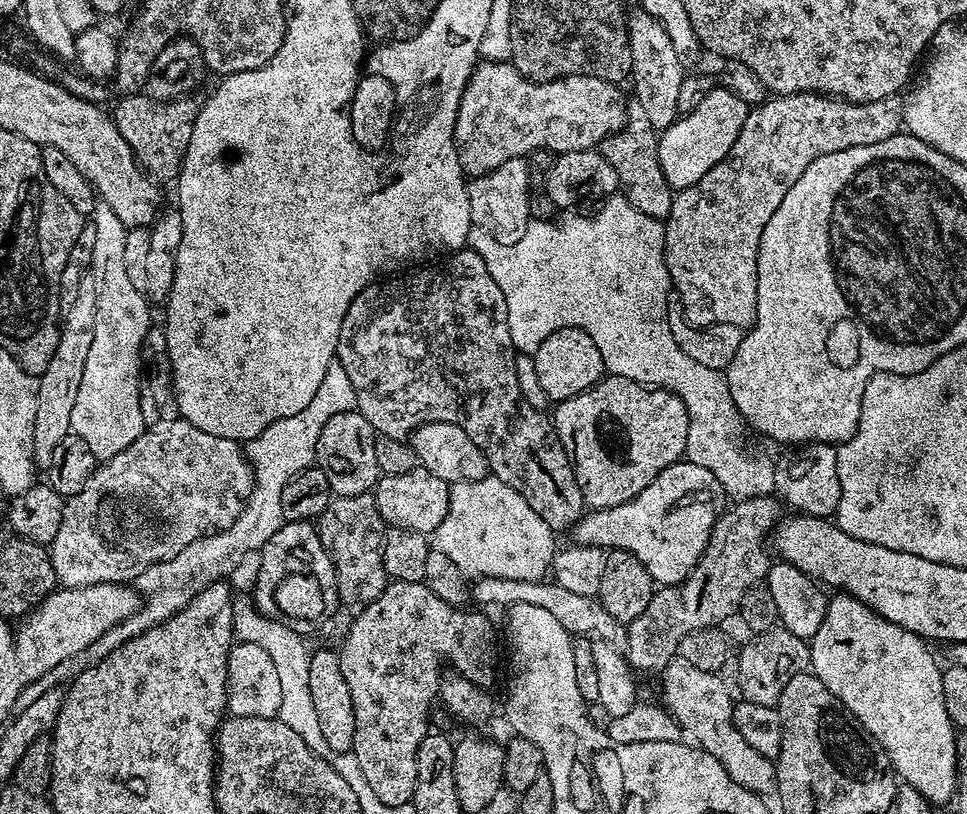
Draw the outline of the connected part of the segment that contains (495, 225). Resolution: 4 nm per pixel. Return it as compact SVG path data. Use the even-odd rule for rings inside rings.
M523 156L510 158L510 162L502 162L502 166L481 176L471 177L467 181L473 225L479 231L490 234L490 238L494 238L500 244L518 242L518 238L526 234L526 226L533 215L532 204L528 201L528 187L532 184L528 163Z

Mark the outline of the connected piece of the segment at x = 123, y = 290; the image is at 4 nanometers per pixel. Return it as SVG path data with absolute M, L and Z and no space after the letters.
M103 202L97 203L90 217L90 227L94 230L94 254L90 275L94 282L96 295L96 313L94 314L94 342L90 342L90 350L86 353L86 366L82 366L82 386L78 386L78 399L74 401L74 410L70 414L70 426L86 446L90 446L90 454L98 462L114 458L114 454L122 454L126 446L134 442L144 433L145 423L140 405L140 351L146 338L146 330L153 327L150 301L143 292L134 290L126 271L125 247L126 234L122 218L114 214L114 210Z

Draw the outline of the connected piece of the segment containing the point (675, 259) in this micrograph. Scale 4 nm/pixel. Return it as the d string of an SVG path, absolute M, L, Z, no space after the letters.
M799 92L789 96L773 95L771 98L765 99L764 103L755 105L749 111L746 122L742 122L742 130L738 134L734 146L730 146L730 154L726 154L726 158L722 158L722 162L718 162L718 166L706 170L706 174L702 174L702 178L698 178L698 182L694 182L694 186L679 189L672 197L672 205L663 221L664 265L672 279L675 295L684 307L685 318L696 328L708 328L712 324L729 324L738 326L742 330L751 328L758 314L758 250L762 242L762 230L766 230L766 222L770 222L774 210L778 210L778 206L782 206L782 198L786 198L786 194L790 194L790 186L794 186L794 182L798 182L798 178L802 178L802 174L806 170L806 166L810 166L810 162L814 162L826 154L834 154L838 150L850 150L854 146L870 146L874 142L882 142L886 138L897 135L903 128L904 100L899 95L878 98L878 102L869 104L852 104L843 98L822 96L819 92Z

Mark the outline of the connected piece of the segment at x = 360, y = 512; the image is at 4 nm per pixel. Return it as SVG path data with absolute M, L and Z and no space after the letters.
M372 494L336 496L319 516L316 532L334 562L341 605L363 606L374 602L374 598L378 598L378 594L382 594L384 587L389 584L382 566L385 531L384 519L378 514L376 497Z

